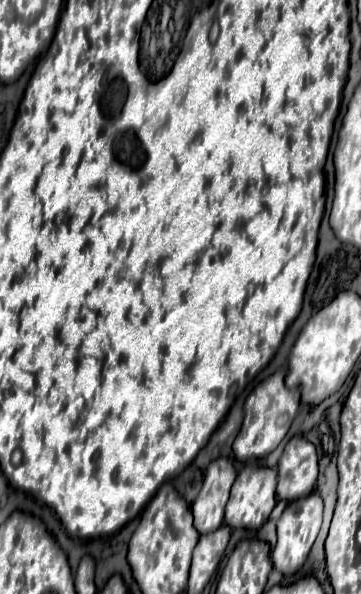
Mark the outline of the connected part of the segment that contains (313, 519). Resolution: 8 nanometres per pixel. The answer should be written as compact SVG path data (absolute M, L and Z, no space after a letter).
M316 492L290 502L278 520L278 542L272 550L274 568L278 568L286 576L294 574L304 564L304 560L318 536L320 524L322 524L322 498Z

